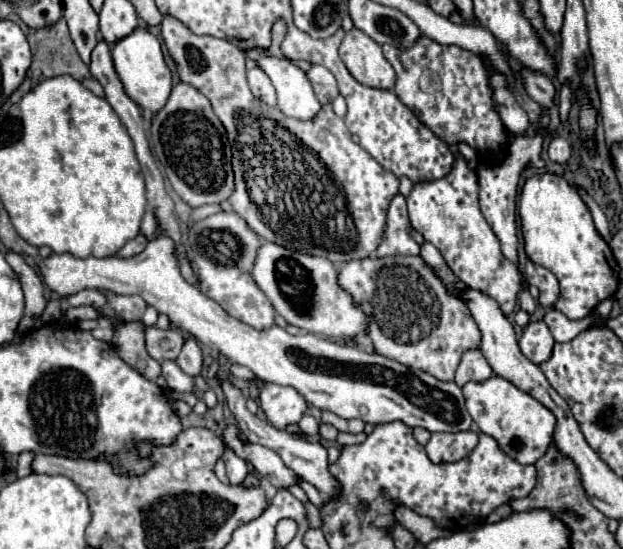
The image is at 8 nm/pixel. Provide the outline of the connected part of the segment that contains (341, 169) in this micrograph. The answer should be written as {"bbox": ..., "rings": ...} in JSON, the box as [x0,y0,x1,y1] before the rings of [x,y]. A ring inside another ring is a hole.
{"bbox":[161,16,399,263],"rings":[[[164,16],[161,22],[161,35],[165,47],[175,61],[177,75],[183,83],[193,85],[209,101],[227,131],[233,153],[233,173],[235,173],[235,191],[231,193],[231,207],[247,221],[247,225],[261,235],[263,239],[287,247],[291,251],[321,255],[333,263],[345,263],[351,259],[365,259],[375,253],[383,239],[383,227],[387,217],[387,207],[391,199],[399,193],[399,177],[383,169],[361,145],[351,141],[343,119],[339,119],[331,105],[323,105],[315,119],[297,121],[285,117],[277,107],[267,107],[259,103],[249,91],[245,79],[245,51],[227,39],[197,39],[181,21],[171,16]],[[245,183],[255,183],[259,191],[265,193],[263,203],[251,199],[251,191]]]}

